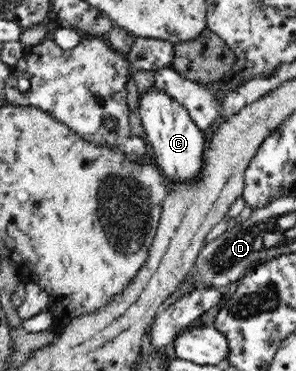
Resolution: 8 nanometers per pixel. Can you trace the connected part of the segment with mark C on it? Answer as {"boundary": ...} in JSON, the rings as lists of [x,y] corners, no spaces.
{"boundary":[[[154,87],[139,98],[138,111],[146,141],[153,147],[153,163],[163,172],[170,186],[197,179],[199,171],[203,169],[203,154],[207,147],[208,132],[197,127],[187,108],[171,99],[165,91],[159,91]]]}

